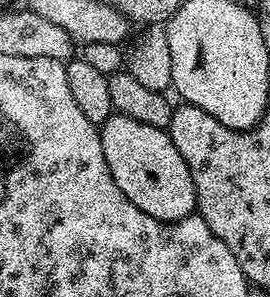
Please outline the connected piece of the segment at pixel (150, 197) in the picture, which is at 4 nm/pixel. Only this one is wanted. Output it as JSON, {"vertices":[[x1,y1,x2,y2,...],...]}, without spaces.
{"vertices":[[112,114,98,129,109,174,113,174,113,182,121,186,121,194,125,194,137,210,145,210,145,214,168,222,196,211,193,174,189,174,189,166,185,166,185,158,181,158,177,146,173,146,166,128,145,126,145,122,137,122,137,118]]}

